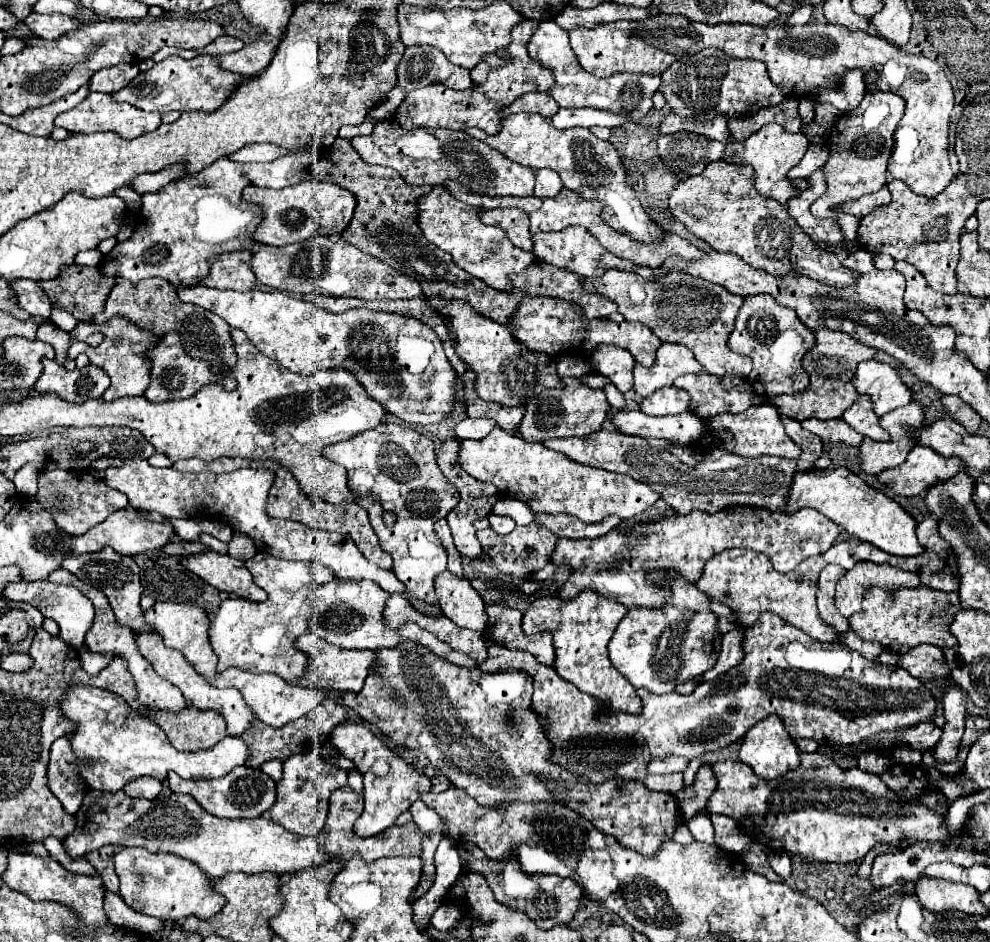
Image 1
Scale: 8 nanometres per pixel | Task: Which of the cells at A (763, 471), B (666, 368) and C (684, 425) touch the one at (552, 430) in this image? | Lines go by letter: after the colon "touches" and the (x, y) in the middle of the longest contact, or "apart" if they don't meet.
A: touches (574, 436)
B: apart
C: touches (606, 413)

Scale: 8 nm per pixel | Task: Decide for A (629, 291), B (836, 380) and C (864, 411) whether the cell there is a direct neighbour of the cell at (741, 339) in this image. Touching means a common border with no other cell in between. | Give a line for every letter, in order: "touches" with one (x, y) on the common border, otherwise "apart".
A: touches (733, 350)
B: touches (804, 370)
C: apart

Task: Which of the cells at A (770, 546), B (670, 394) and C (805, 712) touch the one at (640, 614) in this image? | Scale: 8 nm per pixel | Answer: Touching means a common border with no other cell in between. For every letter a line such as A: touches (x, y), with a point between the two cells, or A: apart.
A: touches (661, 587)
B: apart
C: touches (654, 692)

